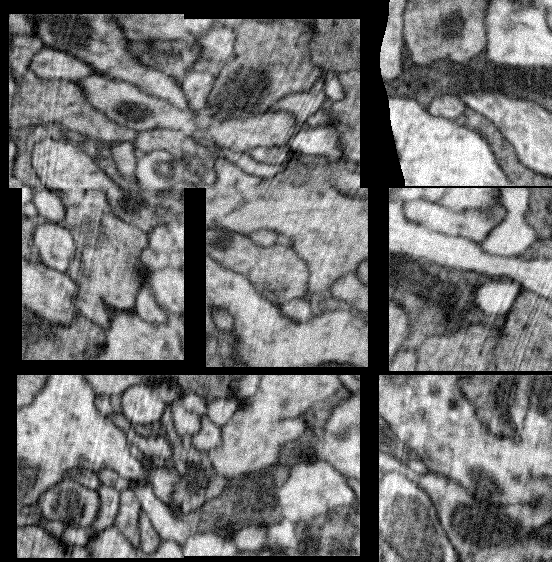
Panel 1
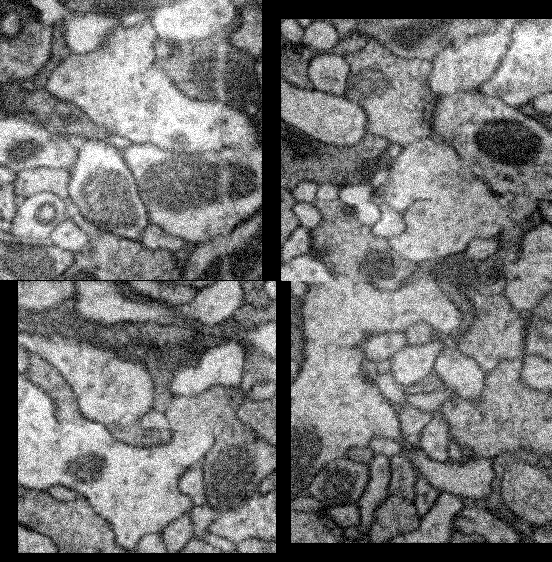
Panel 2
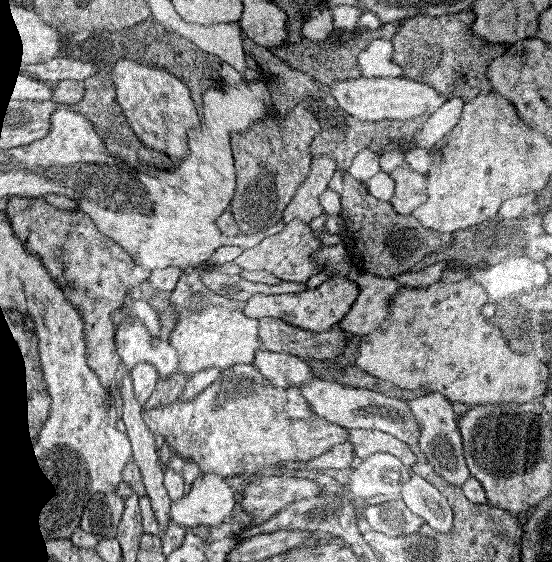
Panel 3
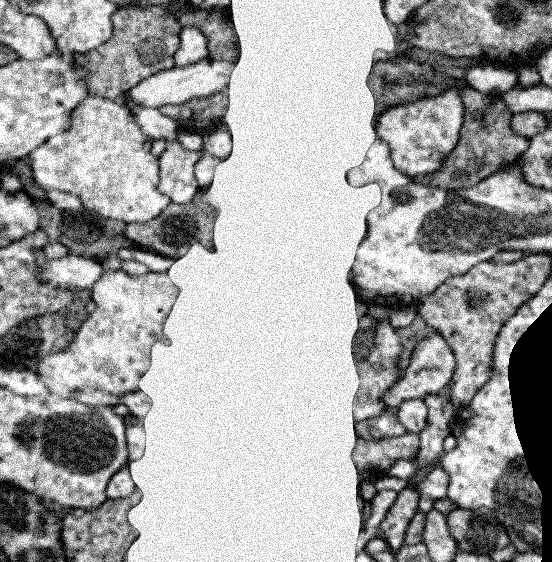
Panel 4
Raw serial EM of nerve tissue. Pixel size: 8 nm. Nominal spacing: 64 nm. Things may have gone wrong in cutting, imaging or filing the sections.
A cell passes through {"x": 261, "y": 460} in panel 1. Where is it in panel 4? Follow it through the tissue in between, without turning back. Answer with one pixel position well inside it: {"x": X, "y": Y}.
{"x": 106, "y": 159}

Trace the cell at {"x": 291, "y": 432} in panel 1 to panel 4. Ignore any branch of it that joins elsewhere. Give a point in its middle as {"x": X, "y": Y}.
{"x": 65, "y": 200}

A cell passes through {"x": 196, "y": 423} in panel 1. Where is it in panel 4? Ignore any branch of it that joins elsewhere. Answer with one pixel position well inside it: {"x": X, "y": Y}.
{"x": 207, "y": 168}

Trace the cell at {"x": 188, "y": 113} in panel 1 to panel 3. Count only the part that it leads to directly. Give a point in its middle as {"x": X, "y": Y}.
{"x": 211, "y": 330}

